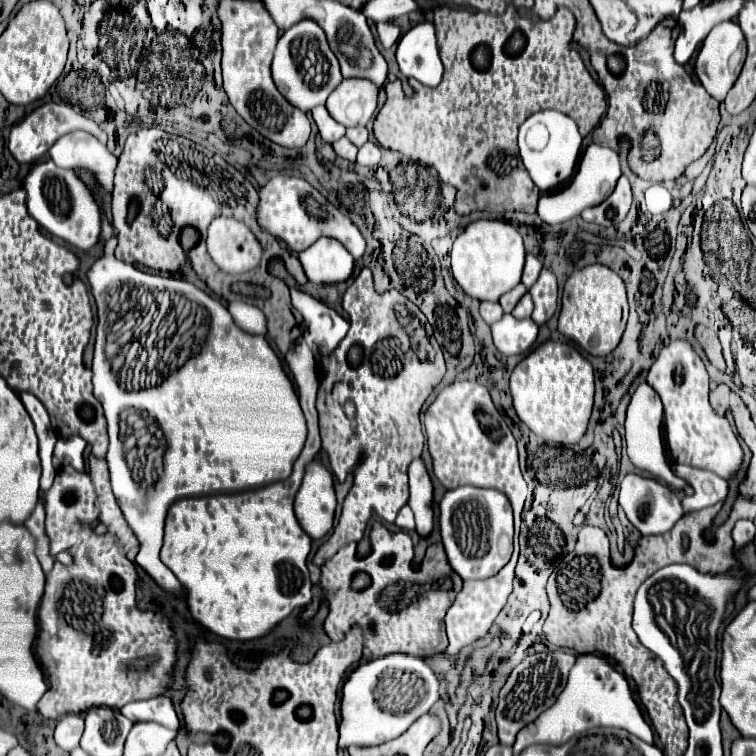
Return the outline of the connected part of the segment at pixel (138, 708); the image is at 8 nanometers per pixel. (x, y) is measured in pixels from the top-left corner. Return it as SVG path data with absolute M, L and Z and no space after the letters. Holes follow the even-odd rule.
M167 695L131 702L121 709L121 713L133 723L137 723L137 721L155 721L155 723L161 723L169 729L179 727L175 705L173 705L171 697L167 697ZM125 711L129 711L129 713L125 713Z

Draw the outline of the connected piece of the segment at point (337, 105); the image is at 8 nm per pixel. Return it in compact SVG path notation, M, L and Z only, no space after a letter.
M343 79L327 99L327 111L345 127L367 125L377 109L379 89L367 79Z

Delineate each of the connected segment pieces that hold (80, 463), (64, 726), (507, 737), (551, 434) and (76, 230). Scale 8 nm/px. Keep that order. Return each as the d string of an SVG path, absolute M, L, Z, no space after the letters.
M60 437L53 454L62 464L71 465L77 471L85 471L85 461L83 461L85 445L87 443L81 437Z
M65 715L55 727L55 743L63 751L73 751L83 733L83 715Z
M557 649L557 651L543 651L543 653L529 655L511 671L507 683L499 693L499 705L495 711L501 745L513 745L515 735L555 703L557 695L563 691L567 683L567 675L573 663L575 657L571 653Z
M545 341L539 347L535 347L523 361L517 363L517 367L511 373L511 397L517 416L535 435L543 437L547 445L573 445L587 431L587 423L591 417L593 407L593 385L595 375L591 363L569 343L559 341Z
M43 161L33 165L23 181L27 191L29 215L43 225L51 235L67 241L79 251L89 251L99 243L101 235L101 213L85 183L75 175L75 171L59 169L53 161Z

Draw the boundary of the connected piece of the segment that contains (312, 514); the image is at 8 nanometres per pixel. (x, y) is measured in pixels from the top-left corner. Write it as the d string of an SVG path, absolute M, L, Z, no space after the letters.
M319 461L307 463L303 483L295 497L299 525L311 539L323 539L333 527L335 507L337 499L331 471Z

